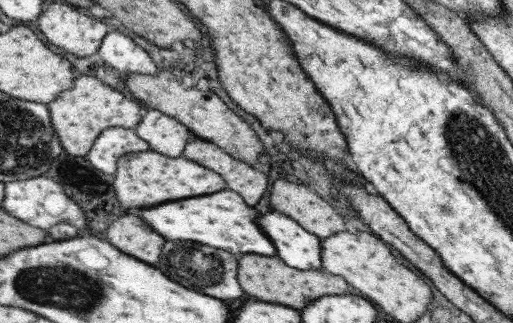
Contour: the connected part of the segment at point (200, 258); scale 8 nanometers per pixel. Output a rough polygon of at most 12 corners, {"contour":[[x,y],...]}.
{"contour":[[166,241],[156,263],[168,279],[216,299],[242,295],[236,257]]}

